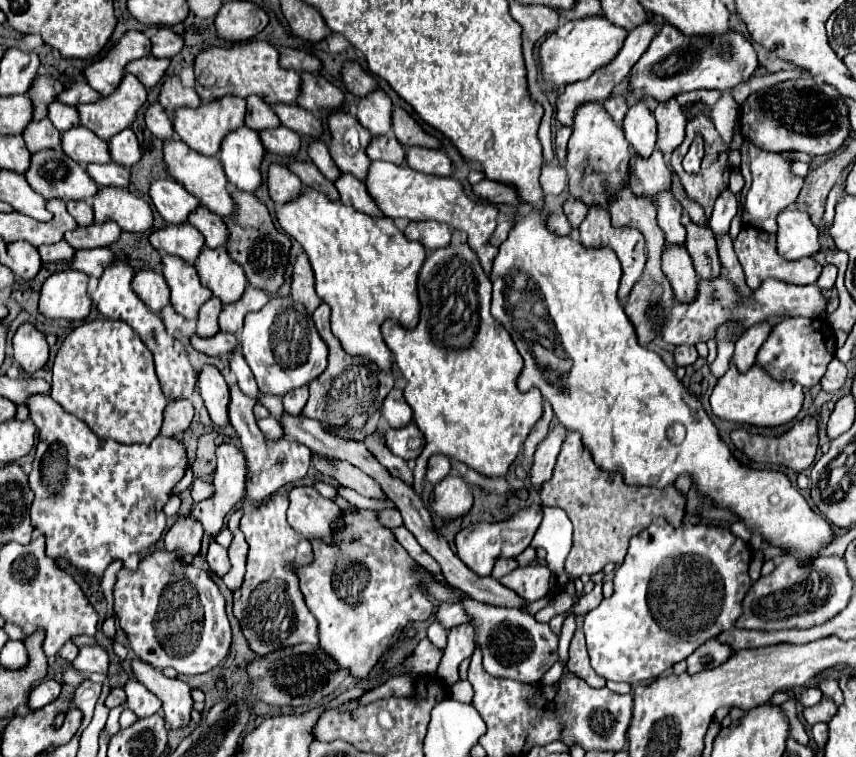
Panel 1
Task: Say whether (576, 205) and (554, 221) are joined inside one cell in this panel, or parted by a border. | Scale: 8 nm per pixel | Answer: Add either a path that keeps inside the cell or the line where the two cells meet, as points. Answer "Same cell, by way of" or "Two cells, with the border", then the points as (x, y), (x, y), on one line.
Two cells, with the border (561, 211), (566, 215), (566, 218), (568, 219), (568, 222), (570, 223), (570, 226), (572, 227), (574, 233)

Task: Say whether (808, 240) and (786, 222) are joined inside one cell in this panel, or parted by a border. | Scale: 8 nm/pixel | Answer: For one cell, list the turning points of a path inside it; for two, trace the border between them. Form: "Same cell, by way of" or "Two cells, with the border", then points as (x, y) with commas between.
Same cell, by way of (796, 228)

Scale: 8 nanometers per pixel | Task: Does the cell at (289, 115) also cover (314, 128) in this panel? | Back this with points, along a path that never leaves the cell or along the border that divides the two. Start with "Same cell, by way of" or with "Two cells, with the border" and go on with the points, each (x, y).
Same cell, by way of (301, 121)

